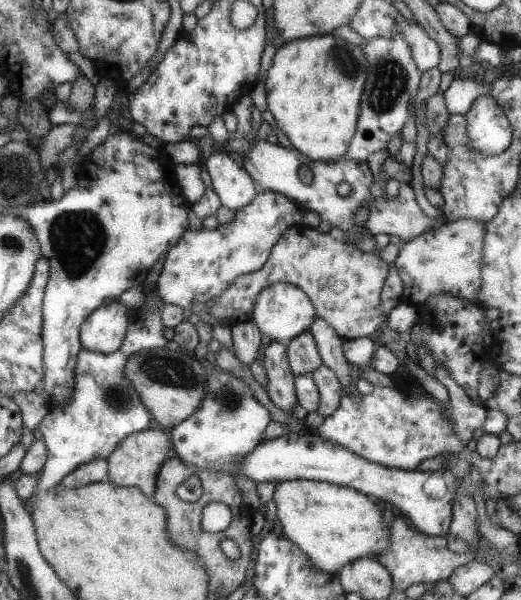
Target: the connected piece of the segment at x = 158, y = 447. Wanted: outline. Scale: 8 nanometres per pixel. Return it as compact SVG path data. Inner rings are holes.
M144 429L122 439L107 456L107 480L119 487L136 487L145 496L152 498L157 472L170 452L171 442L166 430Z

